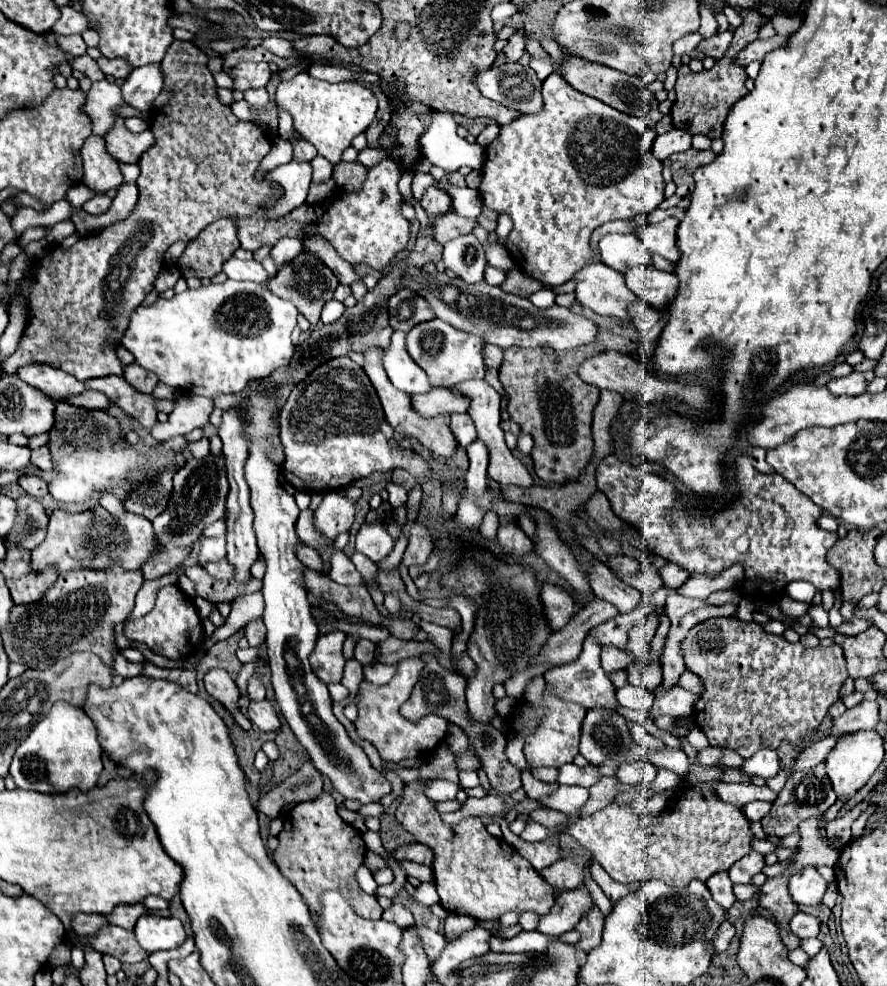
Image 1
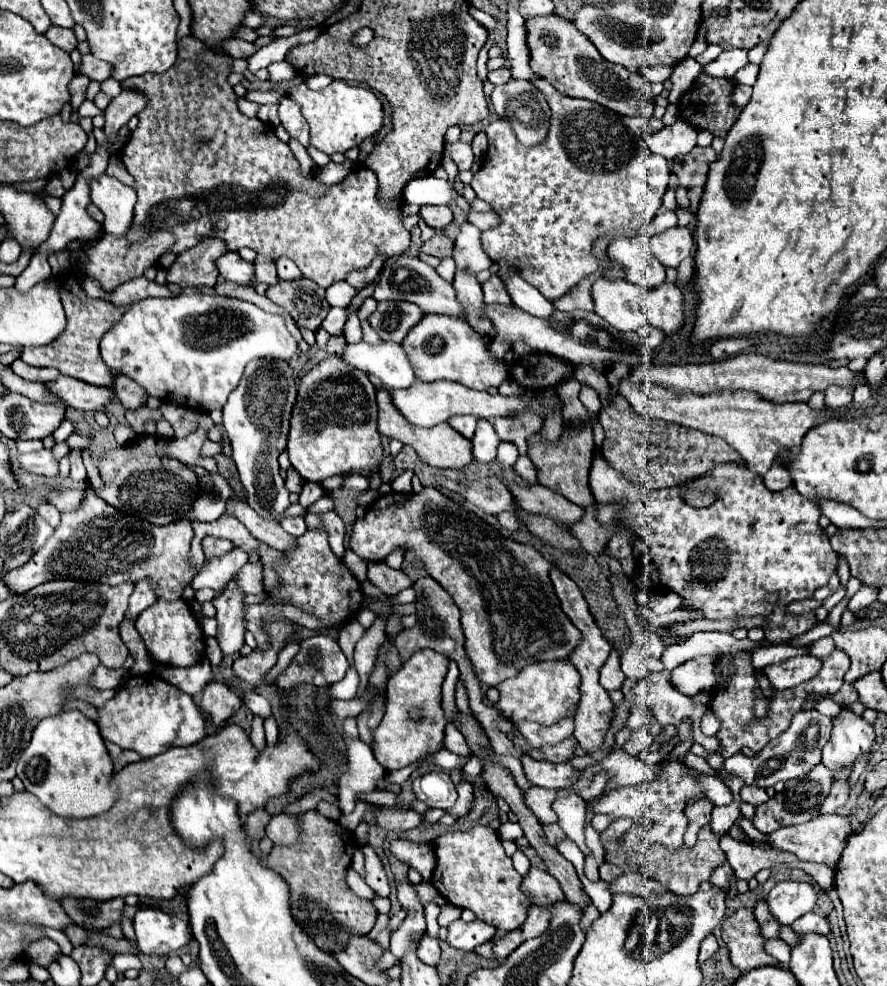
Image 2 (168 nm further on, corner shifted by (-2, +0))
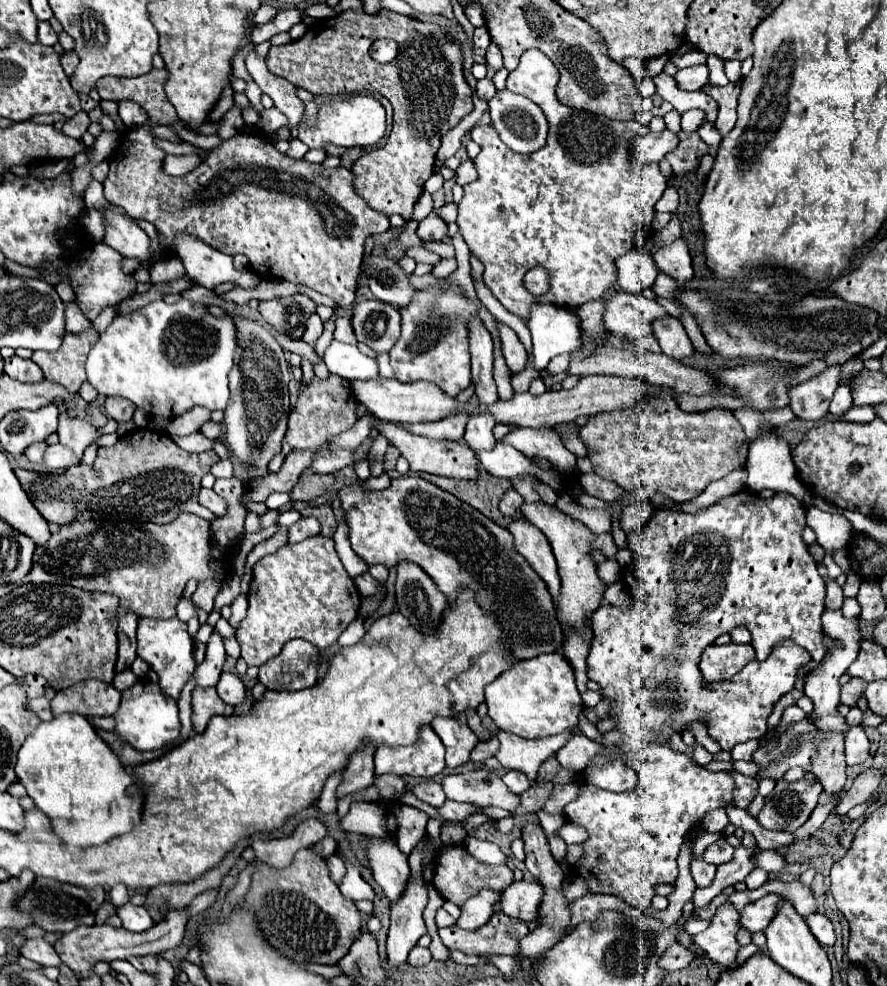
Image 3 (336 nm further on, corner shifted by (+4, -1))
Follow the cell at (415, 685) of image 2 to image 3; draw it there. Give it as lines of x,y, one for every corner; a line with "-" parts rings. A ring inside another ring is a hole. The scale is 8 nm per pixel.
421,726
419,740
413,746
385,746
375,752
375,774
393,772
435,772
435,774
409,774
433,778
445,770
445,748
431,726

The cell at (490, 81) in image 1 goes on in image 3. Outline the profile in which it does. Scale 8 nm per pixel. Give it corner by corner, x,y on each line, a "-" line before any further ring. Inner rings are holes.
499,90
491,100
489,100
489,110
491,110
491,120
495,130
499,132
501,140
505,142
507,148
519,154
531,154
539,148
545,146
547,140
547,120
543,116
543,110
529,98
513,94
511,90

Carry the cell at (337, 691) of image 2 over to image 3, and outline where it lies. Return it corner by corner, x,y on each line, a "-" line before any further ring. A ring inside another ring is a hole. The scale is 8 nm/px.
359,616
357,620
353,620
349,626
347,626
347,630
339,636
339,640
337,640
337,646
339,648
349,648
349,646
355,646
359,640
361,640
361,636
365,634
365,628
363,628
363,618

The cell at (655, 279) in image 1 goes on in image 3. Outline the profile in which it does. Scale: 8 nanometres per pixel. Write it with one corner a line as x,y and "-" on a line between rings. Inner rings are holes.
665,314
661,320
653,322
653,336
657,338
661,350
675,360
681,360
693,352
691,340
681,320
677,320
671,314

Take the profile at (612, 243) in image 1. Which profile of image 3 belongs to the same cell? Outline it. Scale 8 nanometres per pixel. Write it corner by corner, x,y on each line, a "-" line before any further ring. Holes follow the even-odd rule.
633,248
627,254
619,256
615,260
617,266
617,282
619,288
625,292
643,292
645,288
651,288
659,270
653,262
653,256
647,248

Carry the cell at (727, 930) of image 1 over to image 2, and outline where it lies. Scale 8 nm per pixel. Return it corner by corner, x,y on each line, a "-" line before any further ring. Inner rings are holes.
709,935
707,939
703,939
701,947
699,947
699,963
705,963
707,959
711,959
717,949
719,949
719,945
717,945
717,939
713,935

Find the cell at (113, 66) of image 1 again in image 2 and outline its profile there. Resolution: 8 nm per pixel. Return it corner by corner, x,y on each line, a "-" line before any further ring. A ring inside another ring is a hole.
87,53
87,55
81,55
77,75
85,75
91,81
105,81
111,77
111,65
105,65
103,61
99,61
91,53

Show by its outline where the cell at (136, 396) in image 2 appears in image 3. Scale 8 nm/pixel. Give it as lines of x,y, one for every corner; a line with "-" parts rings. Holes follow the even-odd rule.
109,396
105,400
105,412
107,412
107,416
111,416
117,422
125,422
125,420
133,418
135,404
127,398
121,398
121,396

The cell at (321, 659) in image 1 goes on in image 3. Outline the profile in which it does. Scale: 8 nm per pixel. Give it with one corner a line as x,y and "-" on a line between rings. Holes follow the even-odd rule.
289,640
281,654
259,668
259,682
267,690
303,690
319,682
321,652
307,640

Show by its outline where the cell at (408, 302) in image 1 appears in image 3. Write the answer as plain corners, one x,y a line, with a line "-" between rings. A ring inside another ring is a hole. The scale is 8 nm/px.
379,300
359,302
351,316
357,340
375,352
389,352
393,348
399,338
399,320
399,310

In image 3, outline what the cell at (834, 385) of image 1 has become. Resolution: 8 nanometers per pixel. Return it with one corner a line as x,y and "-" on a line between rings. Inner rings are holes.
821,372
811,380
795,386
789,396
789,408
803,420
821,420
829,414
829,402
833,398
835,388
839,386
839,378
829,372

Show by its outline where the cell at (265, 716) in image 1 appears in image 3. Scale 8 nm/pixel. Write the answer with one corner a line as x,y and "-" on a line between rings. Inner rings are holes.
221,673
219,678
219,686
217,686
217,692
221,696
221,700
225,704
231,704
231,706
237,706
237,704
243,704
247,700
247,690
245,690
245,684
243,680
232,673

